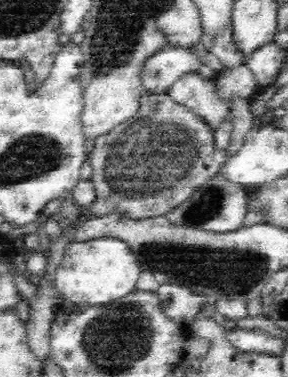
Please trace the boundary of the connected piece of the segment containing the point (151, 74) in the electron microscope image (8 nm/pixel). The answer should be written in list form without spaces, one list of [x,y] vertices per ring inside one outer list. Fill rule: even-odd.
[[[171,45],[147,60],[143,84],[147,90],[160,93],[185,75],[198,72],[202,65],[201,55],[191,51],[191,48]]]

